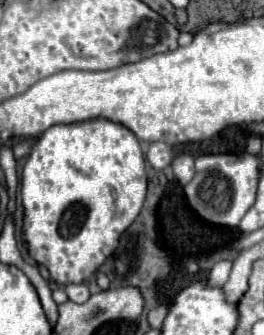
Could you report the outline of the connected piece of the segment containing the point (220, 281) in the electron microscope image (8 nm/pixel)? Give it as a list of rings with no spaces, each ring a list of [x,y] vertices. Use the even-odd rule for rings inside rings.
[[[228,260],[218,262],[218,264],[210,270],[210,276],[206,278],[206,286],[224,286],[224,282],[228,280],[230,268],[232,268],[232,262],[228,262]]]

